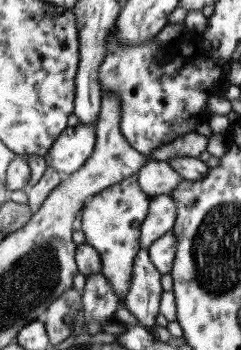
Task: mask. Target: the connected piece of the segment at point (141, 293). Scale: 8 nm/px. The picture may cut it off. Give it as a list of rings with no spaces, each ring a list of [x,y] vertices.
[[[146,247],[140,248],[136,252],[136,256],[134,256],[130,286],[128,286],[128,292],[126,292],[126,296],[124,296],[120,306],[126,307],[126,310],[136,318],[136,326],[144,327],[151,333],[152,328],[157,325],[155,319],[159,316],[158,306],[162,289],[160,282],[161,274],[156,271],[156,267],[148,259],[148,251],[146,250]]]

